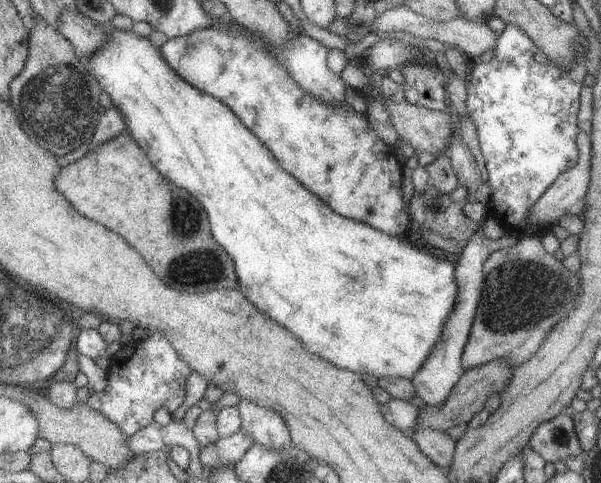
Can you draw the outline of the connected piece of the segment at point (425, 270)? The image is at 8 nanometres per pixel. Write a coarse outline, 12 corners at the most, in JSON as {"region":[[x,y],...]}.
{"region":[[147,37],[86,61],[241,293],[413,379],[456,263],[338,215]]}

